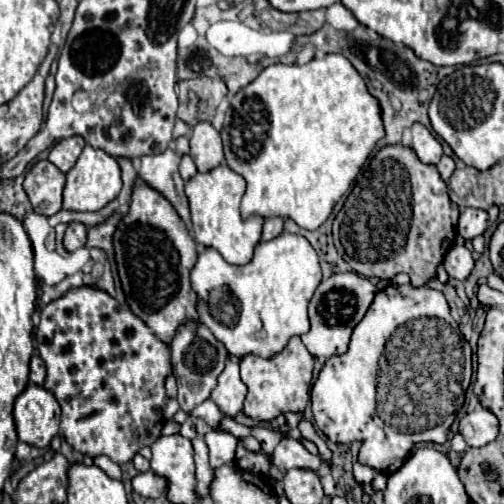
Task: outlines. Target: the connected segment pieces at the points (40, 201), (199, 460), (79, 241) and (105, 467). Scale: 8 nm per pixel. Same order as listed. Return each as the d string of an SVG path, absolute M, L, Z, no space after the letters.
M38 161L24 177L24 191L40 215L54 215L62 209L62 189L64 189L66 177L64 173L52 165L50 161Z
M196 437L196 439L192 439L192 445L196 451L196 455L194 455L194 461L196 461L196 493L200 493L200 499L206 499L210 495L208 485L212 483L214 469L208 463L208 447L206 447L204 439Z
M70 223L66 229L66 235L64 235L66 251L74 251L84 245L86 245L86 227L82 223Z
M98 455L98 457L94 457L94 465L100 467L100 469L102 469L108 477L112 477L112 479L120 479L120 477L122 477L120 467L118 467L114 461L110 461L106 455Z

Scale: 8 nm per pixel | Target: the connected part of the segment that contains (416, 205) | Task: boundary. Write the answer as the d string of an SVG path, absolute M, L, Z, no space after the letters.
M386 145L382 147L364 173L356 177L356 183L344 201L344 207L338 211L332 235L334 245L340 257L364 277L392 279L396 273L408 273L414 287L424 285L428 279L436 277L436 265L442 263L448 247L454 243L454 231L458 225L458 205L448 197L448 185L440 179L440 173L434 165L424 165L410 147L404 145Z

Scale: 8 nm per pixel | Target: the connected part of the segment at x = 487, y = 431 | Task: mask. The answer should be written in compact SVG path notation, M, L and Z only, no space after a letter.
M476 409L460 419L460 435L470 447L484 447L498 435L498 419L488 409Z

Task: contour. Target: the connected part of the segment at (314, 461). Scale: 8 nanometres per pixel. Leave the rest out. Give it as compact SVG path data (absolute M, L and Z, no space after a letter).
M282 437L280 443L276 445L274 453L272 453L272 465L278 467L280 471L288 471L288 469L294 469L294 467L318 471L320 457L306 451L306 447L298 439Z

